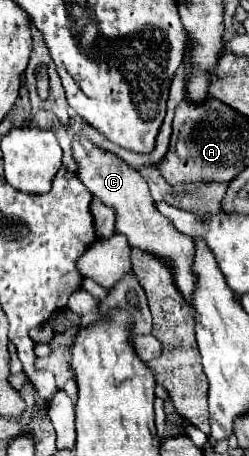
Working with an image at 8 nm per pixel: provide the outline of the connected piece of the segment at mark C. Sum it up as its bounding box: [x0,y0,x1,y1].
[72,137,198,303]

